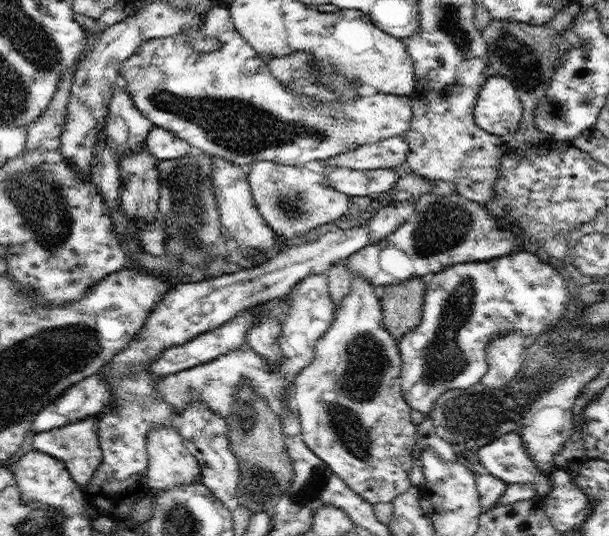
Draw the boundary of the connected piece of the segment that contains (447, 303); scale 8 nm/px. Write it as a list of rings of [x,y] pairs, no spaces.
[[[531,253],[500,257],[447,266],[427,276],[422,322],[403,335],[398,342],[403,361],[400,383],[405,402],[411,409],[429,413],[433,403],[447,390],[467,389],[476,385],[486,373],[485,351],[495,338],[517,331],[532,339],[541,331],[563,320],[571,293],[565,285],[565,274],[559,264],[552,264]]]

